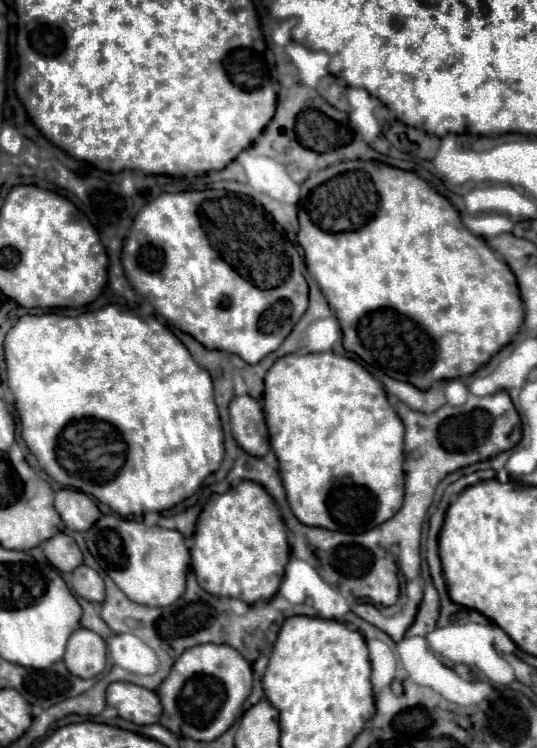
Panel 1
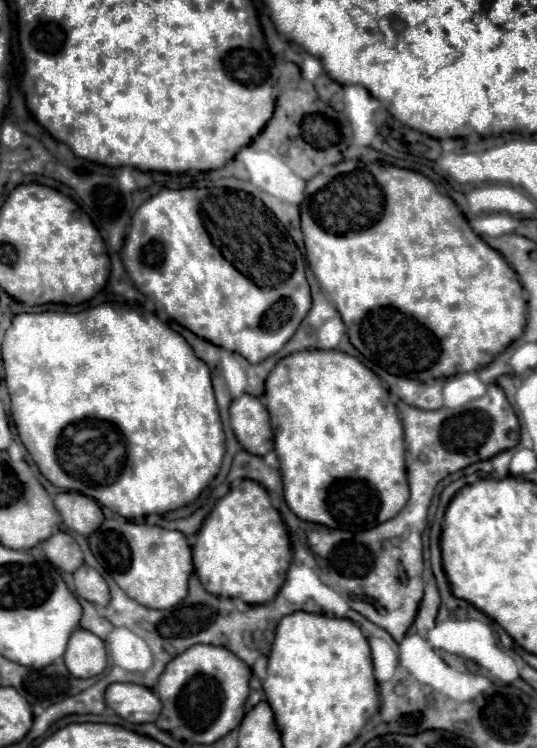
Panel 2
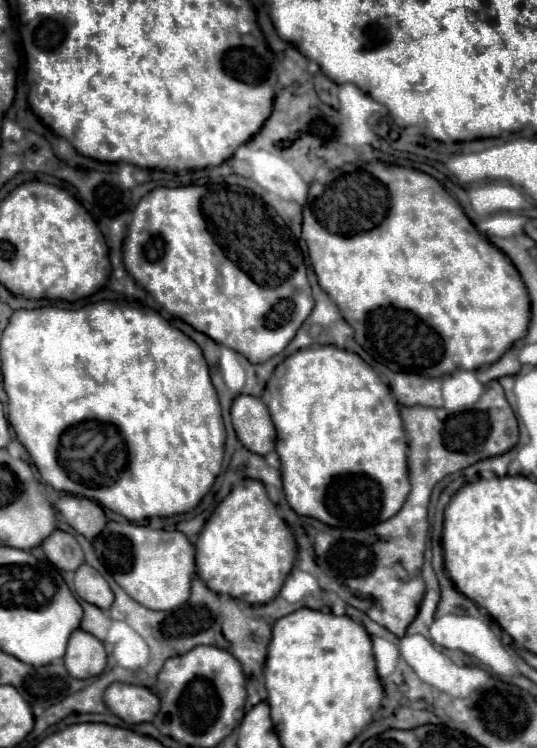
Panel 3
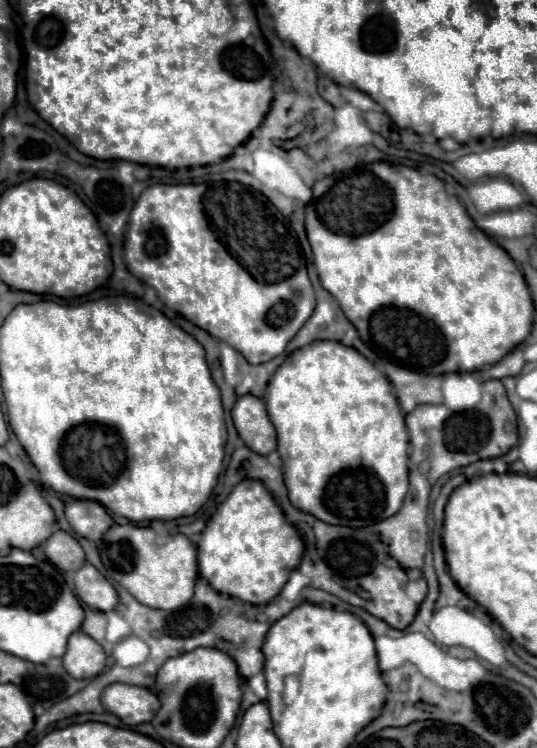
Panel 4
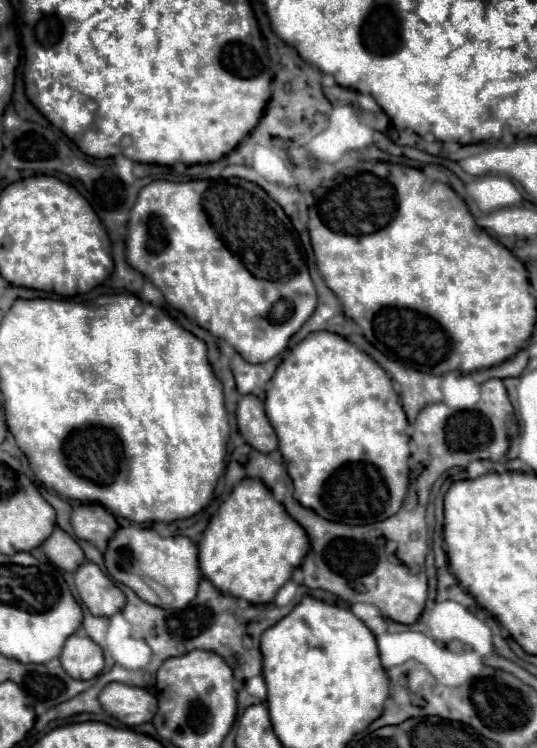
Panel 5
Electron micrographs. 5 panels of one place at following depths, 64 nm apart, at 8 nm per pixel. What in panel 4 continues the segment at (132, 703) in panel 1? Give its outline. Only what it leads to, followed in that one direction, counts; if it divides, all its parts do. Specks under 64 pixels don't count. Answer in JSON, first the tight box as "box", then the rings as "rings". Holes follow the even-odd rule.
{"box":[102,684,158,726],"rings":[[[110,684],[102,692],[102,706],[116,714],[126,726],[150,722],[158,712],[158,698],[140,686]]]}

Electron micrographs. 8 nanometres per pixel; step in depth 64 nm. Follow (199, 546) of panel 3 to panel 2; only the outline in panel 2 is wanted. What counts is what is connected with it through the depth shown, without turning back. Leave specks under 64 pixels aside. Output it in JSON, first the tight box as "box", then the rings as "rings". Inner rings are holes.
{"box":[192,480,292,604],"rings":[[[244,480],[220,498],[196,534],[192,556],[196,576],[208,592],[240,598],[246,604],[272,600],[286,578],[292,548],[288,530],[272,506],[266,488],[254,480]]]}

